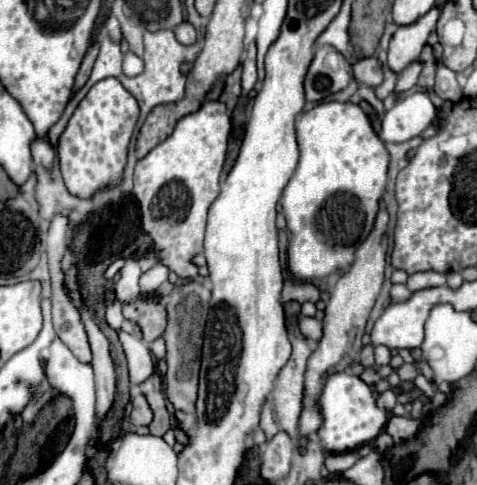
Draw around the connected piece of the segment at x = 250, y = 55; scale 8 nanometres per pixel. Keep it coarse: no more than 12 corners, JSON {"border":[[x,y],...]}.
{"border":[[255,44],[243,58],[243,90],[251,92],[257,84]]}

